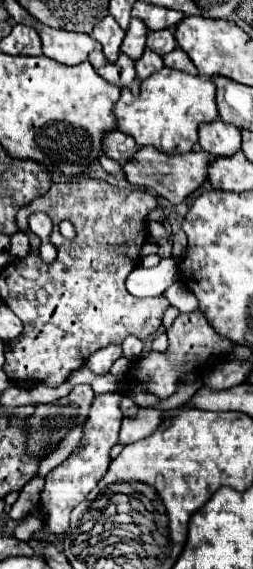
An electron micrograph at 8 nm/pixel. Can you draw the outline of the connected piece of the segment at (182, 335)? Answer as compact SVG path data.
M199 310L189 314L179 314L173 326L167 330L167 336L169 336L169 350L165 354L149 352L147 356L139 358L133 364L131 372L127 374L131 382L141 382L143 390L153 392L157 398L169 398L177 390L177 384L185 374L201 370L213 354L227 354L233 348L233 344L227 338L221 338L209 326L209 322Z

